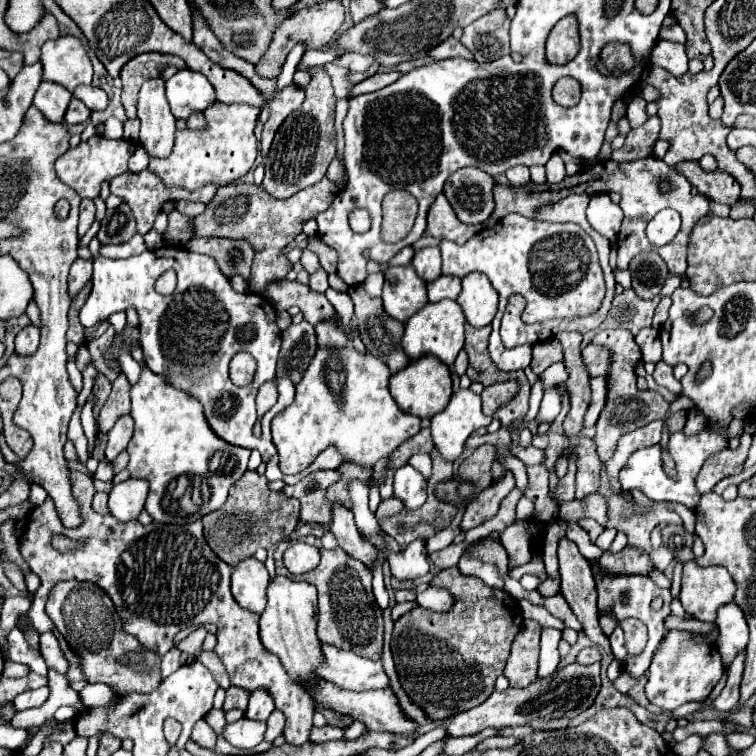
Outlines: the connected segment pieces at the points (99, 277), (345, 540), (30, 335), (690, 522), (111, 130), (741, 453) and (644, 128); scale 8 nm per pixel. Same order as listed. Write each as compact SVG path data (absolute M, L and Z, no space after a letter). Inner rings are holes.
M178 246L146 250L140 256L130 256L124 260L96 256L92 280L92 292L80 310L80 324L84 328L96 326L110 314L134 306L140 316L140 344L146 366L152 372L162 374L168 384L182 388L190 396L196 396L204 408L208 426L212 432L216 432L216 436L220 436L220 440L232 446L258 450L262 454L262 462L266 464L264 476L270 482L284 480L286 484L296 484L300 478L310 474L310 468L296 476L282 474L278 468L276 448L272 446L270 422L294 400L294 382L290 378L278 378L278 402L260 420L262 436L256 438L252 432L258 420L258 388L266 380L276 378L276 362L280 352L280 328L276 326L276 310L272 304L268 304L268 300L264 300L264 296L254 292L234 292L228 278L216 268L216 262L210 256L194 254ZM166 270L174 270L178 276L176 290L170 296L162 296L154 288L158 276L162 276ZM236 352L250 352L258 362L256 378L248 388L238 388L228 378L228 362Z
M340 504L334 506L334 518L330 524L330 532L338 538L340 548L344 548L348 556L364 562L370 570L374 570L374 564L378 562L378 550L360 538L356 524L354 524L354 514Z
M30 324L22 328L16 336L16 354L18 356L32 356L40 344L40 332Z
M672 504L674 506L674 510L680 514L680 518L682 518L682 522L684 522L684 528L686 528L686 532L694 532L694 512L692 510L688 510L688 508L684 508L684 506L680 506L680 504Z
M110 116L104 122L104 136L106 138L122 138L122 128L124 128L124 124L116 116Z
M744 432L742 438L740 438L740 446L738 446L736 450L726 448L726 450L722 450L722 452L718 452L718 454L712 454L712 456L704 462L704 466L702 466L702 470L700 470L698 478L696 478L696 488L698 488L698 492L700 492L700 494L706 494L706 492L710 492L724 476L738 474L738 472L742 470L746 458L748 458L750 442L752 442L752 436Z
M658 116L648 118L646 124L638 126L638 128L632 128L628 132L624 145L618 150L613 150L611 159L621 163L650 156L652 146L658 140L658 132L660 132Z

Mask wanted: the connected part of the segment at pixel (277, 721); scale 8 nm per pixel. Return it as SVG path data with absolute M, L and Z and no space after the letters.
M274 710L274 712L270 714L270 718L268 718L268 730L266 730L264 740L272 742L274 738L278 738L278 736L282 734L282 730L284 730L284 722L286 722L284 714L282 714L280 710Z

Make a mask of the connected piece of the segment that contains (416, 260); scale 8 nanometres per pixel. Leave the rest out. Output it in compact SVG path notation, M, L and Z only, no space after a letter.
M428 246L428 248L418 250L412 258L412 266L416 268L416 272L422 280L426 280L426 282L436 280L440 276L440 266L442 266L440 248L438 246Z

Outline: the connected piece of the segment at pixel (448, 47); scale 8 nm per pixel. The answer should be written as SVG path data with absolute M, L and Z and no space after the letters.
M452 36L448 40L444 40L442 44L438 44L436 48L432 48L432 52L428 52L428 56L432 60L446 60L446 58L466 58L472 60L472 54L466 46L462 46L458 40L454 40Z

